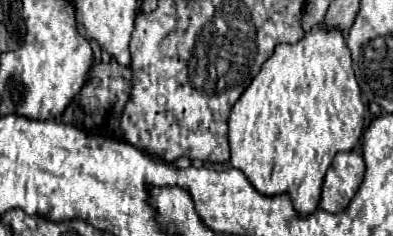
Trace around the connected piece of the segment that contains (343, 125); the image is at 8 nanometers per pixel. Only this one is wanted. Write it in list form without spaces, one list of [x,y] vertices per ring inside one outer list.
[[[317,24],[295,44],[277,44],[275,52],[265,60],[259,74],[245,88],[241,98],[231,108],[229,116],[229,146],[231,166],[243,170],[249,182],[265,196],[291,194],[295,210],[299,214],[311,214],[317,210],[321,184],[329,164],[337,152],[353,150],[363,132],[365,104],[361,90],[353,74],[351,52],[345,44],[339,28],[329,30],[325,24]]]

